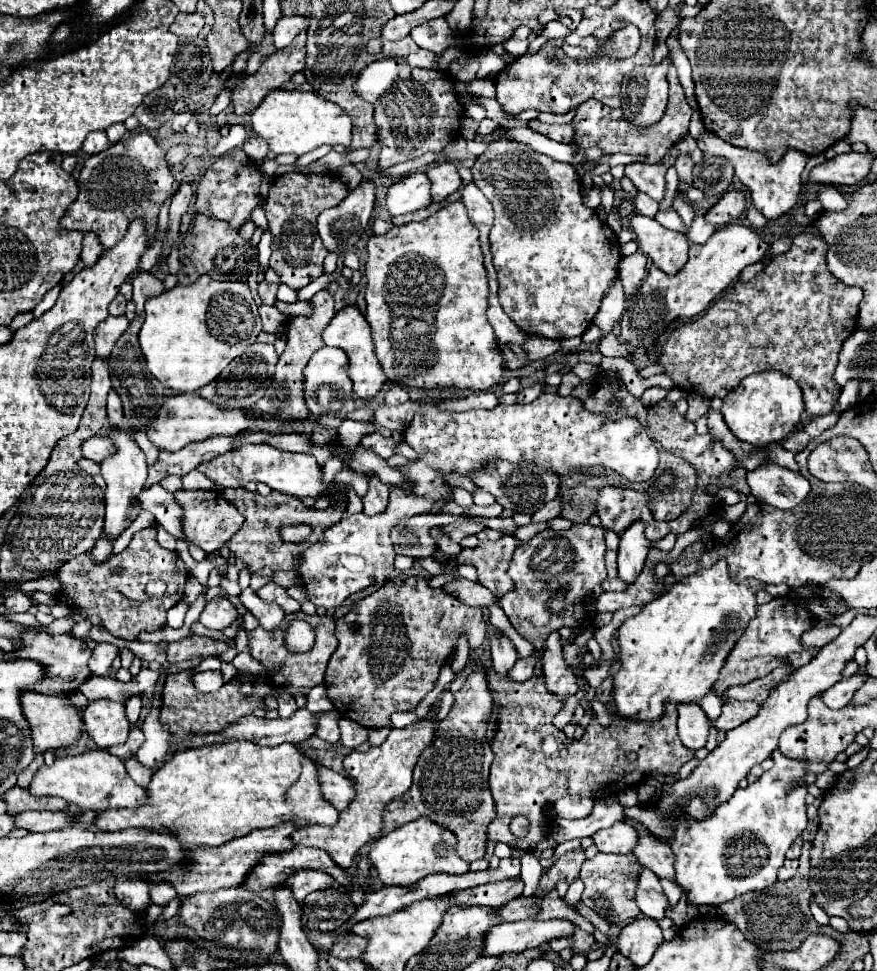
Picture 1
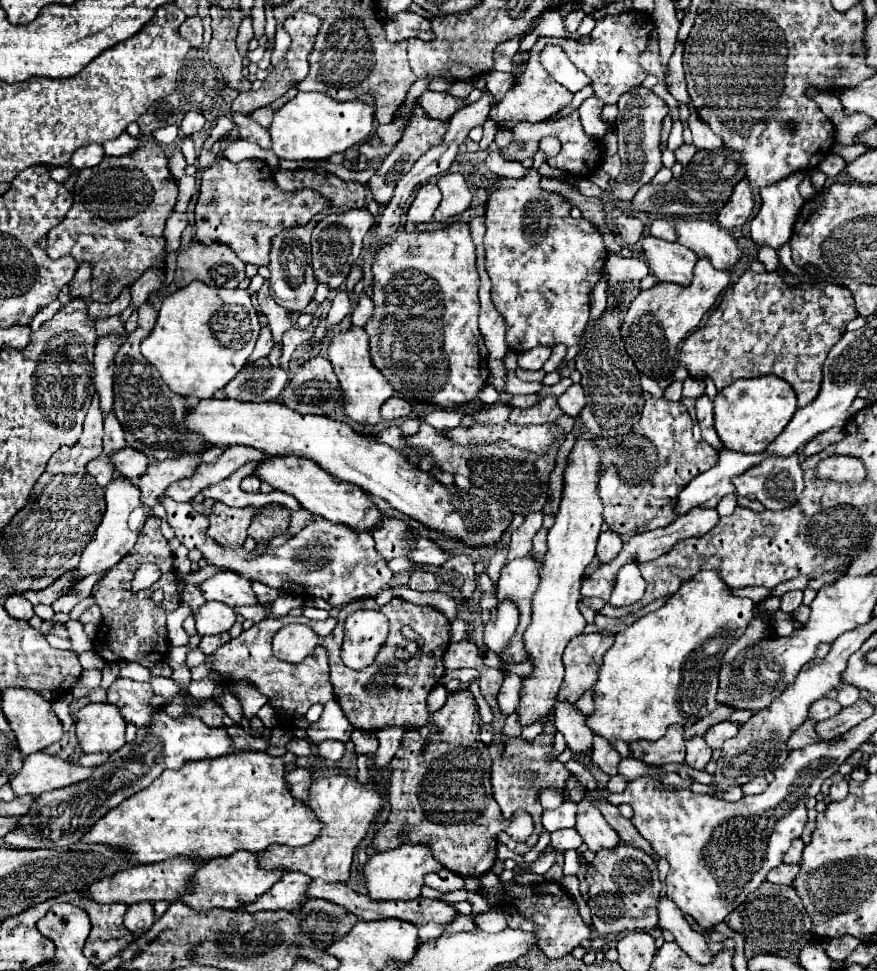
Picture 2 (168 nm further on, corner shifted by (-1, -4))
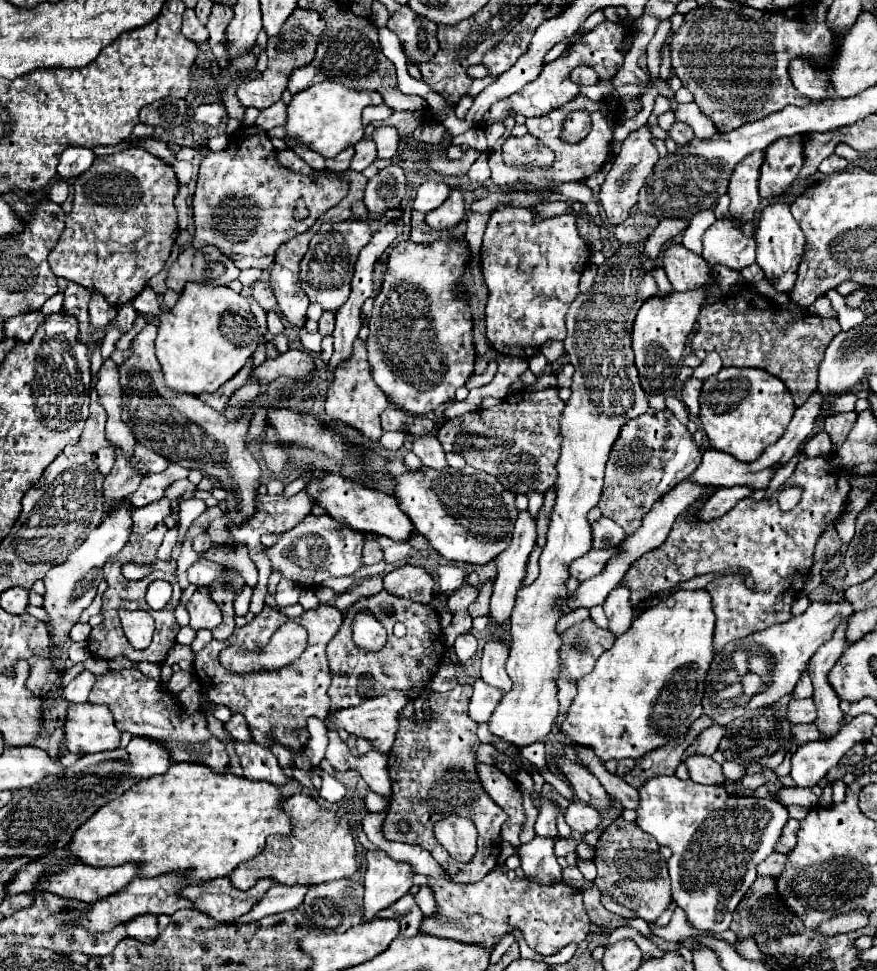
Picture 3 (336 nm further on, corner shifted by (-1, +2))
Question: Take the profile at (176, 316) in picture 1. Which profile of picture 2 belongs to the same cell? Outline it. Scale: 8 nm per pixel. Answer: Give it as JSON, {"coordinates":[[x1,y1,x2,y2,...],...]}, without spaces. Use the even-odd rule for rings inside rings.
{"coordinates":[[196,280,162,300,158,320,152,332,142,342,142,354,152,366,158,368,162,380,176,394,194,396,194,398,212,398,214,392,224,388,246,364,248,356,254,350,258,332,260,332,260,322,250,302,250,290,212,288]]}

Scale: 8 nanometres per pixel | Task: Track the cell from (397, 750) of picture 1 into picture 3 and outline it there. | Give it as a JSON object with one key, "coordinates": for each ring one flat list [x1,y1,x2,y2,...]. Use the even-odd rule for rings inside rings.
{"coordinates":[[294,794,286,798,282,806,284,806,282,810,292,820,292,834,275,837,275,841,267,839,264,850,258,856,234,868,234,872,228,876,234,888,248,890,262,878,270,878,276,884,284,886,294,886,294,884,306,886,306,884,350,878,356,872,354,836,344,814,320,808,320,804,306,794]]}

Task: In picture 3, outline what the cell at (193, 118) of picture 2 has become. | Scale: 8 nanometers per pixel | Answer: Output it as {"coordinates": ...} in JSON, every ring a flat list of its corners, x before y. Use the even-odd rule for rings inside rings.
{"coordinates":[[214,102,214,104,202,104,196,108,194,120,208,124,208,126,218,126,224,118,226,118,226,108,222,102]]}

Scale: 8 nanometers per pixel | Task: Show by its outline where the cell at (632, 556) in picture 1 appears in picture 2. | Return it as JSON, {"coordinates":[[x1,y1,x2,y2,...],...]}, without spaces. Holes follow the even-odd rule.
{"coordinates":[[632,558,618,570,618,580,616,580,614,592,610,596,610,604,614,604,614,606,634,604,644,596,644,590,646,590,646,582,640,574,638,562,634,562,634,558]]}

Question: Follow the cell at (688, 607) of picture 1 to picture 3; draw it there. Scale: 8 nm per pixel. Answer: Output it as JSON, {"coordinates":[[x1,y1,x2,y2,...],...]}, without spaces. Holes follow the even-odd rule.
{"coordinates":[[678,590,644,610,632,622,630,630,618,636,614,646,598,658,596,668,578,680,578,694,560,724,562,734,576,746,592,748,602,764,608,760,642,758,646,752,686,734,692,722,702,716,704,680,714,656,714,622,716,616,706,590]]}

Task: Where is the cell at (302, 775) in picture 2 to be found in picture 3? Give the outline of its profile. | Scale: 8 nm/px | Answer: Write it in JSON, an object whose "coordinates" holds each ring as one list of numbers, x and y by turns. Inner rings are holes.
{"coordinates":[[234,742,234,750,244,768,244,776,248,780,266,780,276,786,288,782,284,778,284,770,278,766,278,760,268,748,262,748,254,742]]}

